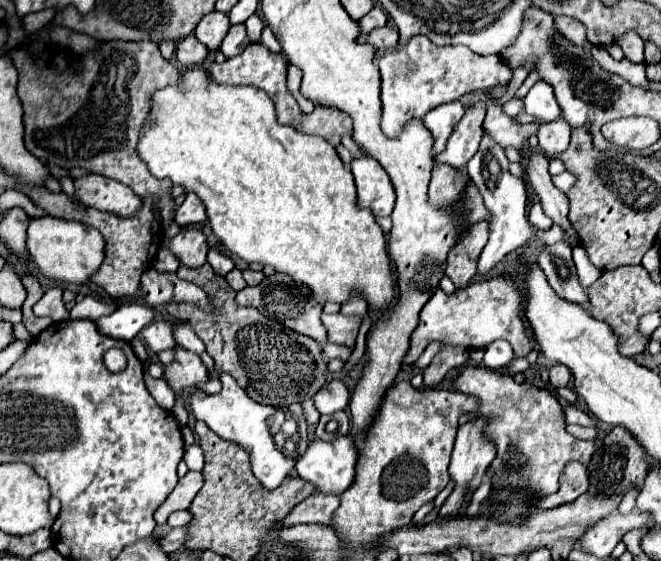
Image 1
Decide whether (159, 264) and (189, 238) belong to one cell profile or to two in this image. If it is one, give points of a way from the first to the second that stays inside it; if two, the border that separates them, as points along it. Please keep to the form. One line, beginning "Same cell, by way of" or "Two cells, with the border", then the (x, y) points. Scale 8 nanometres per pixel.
Two cells, with the border (162, 247), (167, 248), (167, 250), (170, 250), (173, 253), (173, 256), (176, 256), (176, 259), (178, 259), (181, 265)

